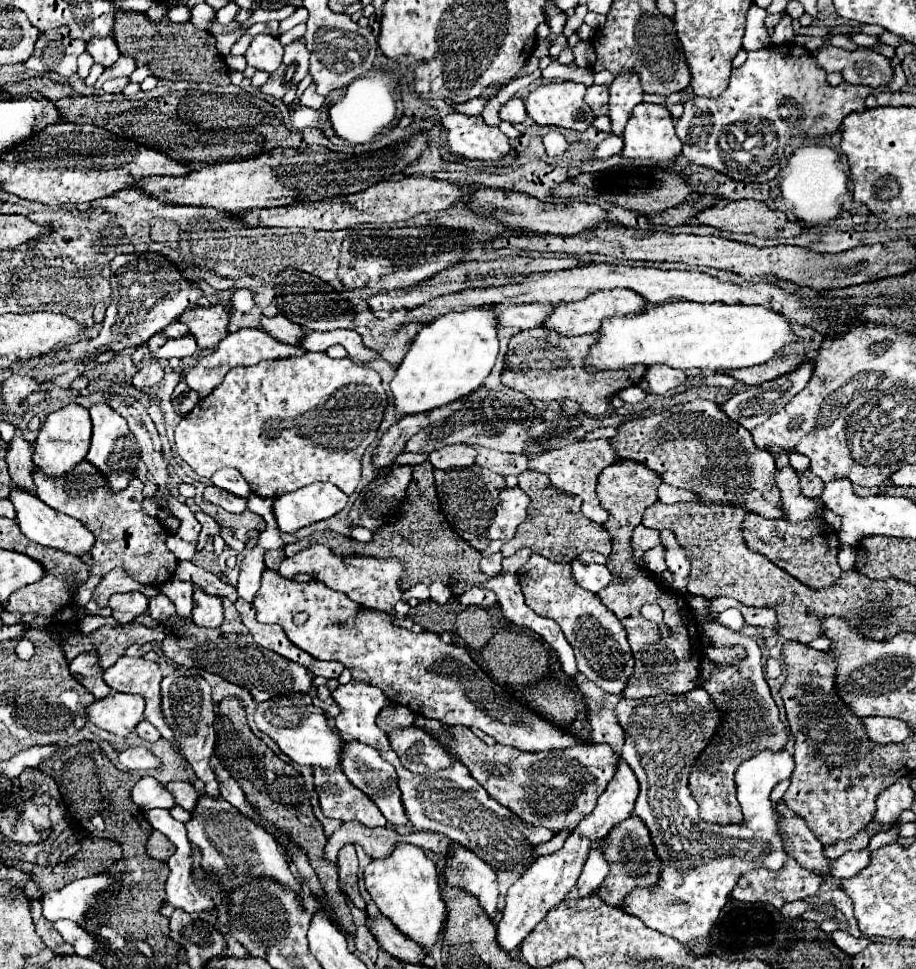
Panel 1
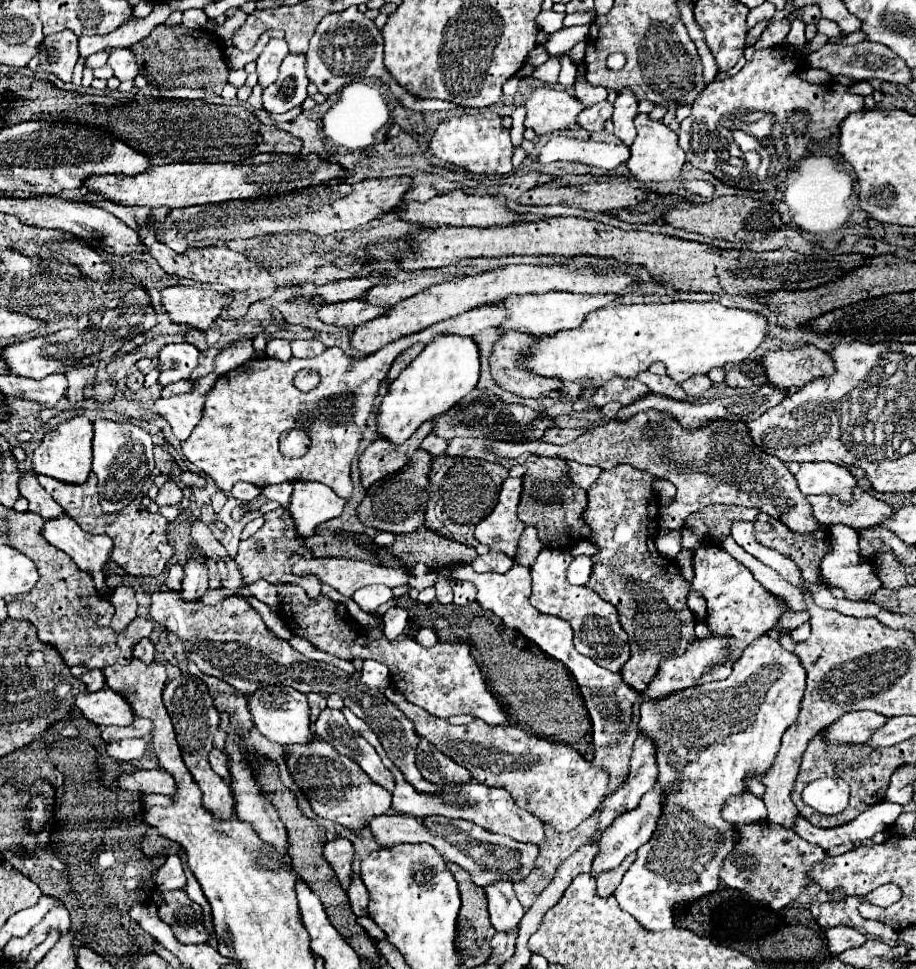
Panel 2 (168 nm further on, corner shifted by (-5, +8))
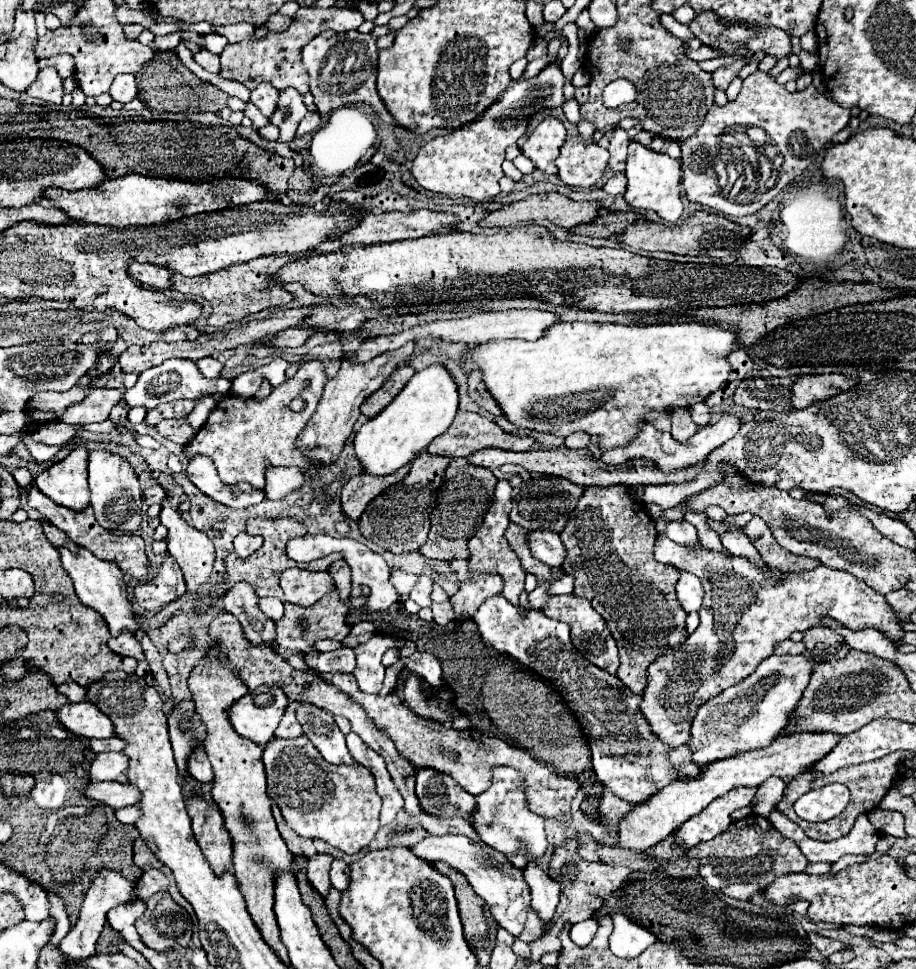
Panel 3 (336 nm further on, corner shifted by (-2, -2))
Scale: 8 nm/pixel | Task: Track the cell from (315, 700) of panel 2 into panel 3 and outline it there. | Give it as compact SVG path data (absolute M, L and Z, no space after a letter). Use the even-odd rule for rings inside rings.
M286 708L286 714L284 714L278 730L276 730L276 736L280 738L297 738L302 736L302 726L298 724L296 714L288 712L288 708Z

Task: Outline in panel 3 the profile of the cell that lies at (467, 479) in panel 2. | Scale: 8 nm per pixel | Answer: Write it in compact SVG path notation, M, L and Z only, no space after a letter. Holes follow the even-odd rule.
M456 458L448 464L444 472L444 480L440 484L438 496L442 498L440 504L434 506L434 512L430 516L432 528L426 544L420 546L420 554L426 558L436 560L456 560L456 558L468 558L468 540L474 536L474 532L480 528L484 514L492 506L492 496L496 488L496 476L480 466L468 464L464 458Z

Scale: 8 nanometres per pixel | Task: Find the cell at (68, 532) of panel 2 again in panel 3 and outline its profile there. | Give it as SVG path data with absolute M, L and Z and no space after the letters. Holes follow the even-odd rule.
M78 546L76 554L72 554L68 548L58 548L58 550L60 550L60 562L62 562L64 570L68 572L68 576L72 578L74 590L76 590L80 602L90 606L92 610L100 612L100 616L106 620L112 636L118 636L124 628L136 634L138 622L134 620L134 612L130 608L128 594L126 594L126 580L124 580L124 574L120 572L118 564L110 562L110 560L100 560L82 546Z

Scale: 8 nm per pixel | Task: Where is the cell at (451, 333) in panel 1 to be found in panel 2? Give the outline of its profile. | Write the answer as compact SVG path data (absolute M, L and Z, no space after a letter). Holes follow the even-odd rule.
M437 336L389 386L377 410L377 436L393 444L403 444L419 424L445 414L461 402L479 380L479 348L465 336Z

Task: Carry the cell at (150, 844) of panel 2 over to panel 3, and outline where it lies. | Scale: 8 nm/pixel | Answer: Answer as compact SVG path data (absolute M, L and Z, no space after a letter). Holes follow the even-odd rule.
M136 840L134 842L134 864L142 870L150 870L150 868L164 868L164 864L152 854L152 850L146 846L144 840Z

